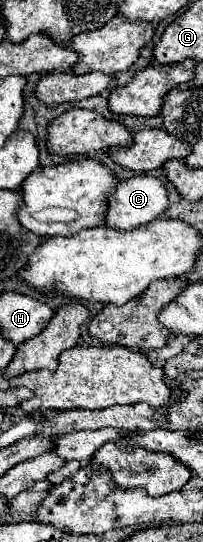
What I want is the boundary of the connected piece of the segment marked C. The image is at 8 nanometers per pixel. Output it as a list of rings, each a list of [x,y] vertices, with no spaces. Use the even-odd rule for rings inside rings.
[[[136,175],[126,181],[120,181],[114,193],[110,193],[108,207],[106,207],[108,213],[104,215],[104,225],[116,231],[128,231],[128,229],[154,221],[158,215],[164,213],[166,207],[168,207],[168,195],[166,195],[166,187],[162,185],[162,181],[150,175]]]

